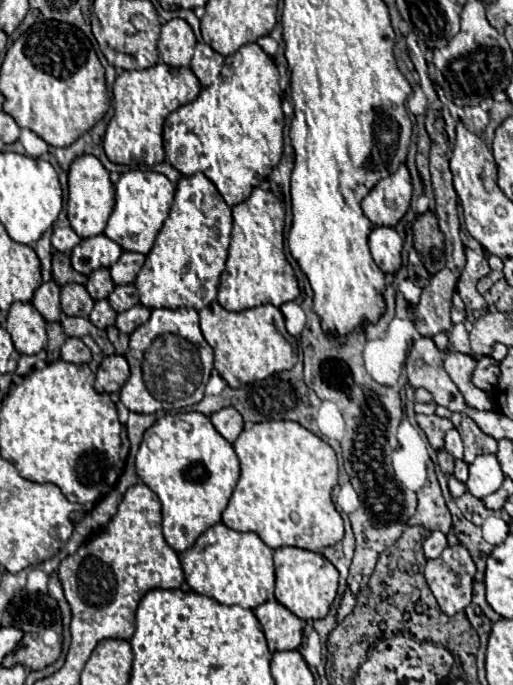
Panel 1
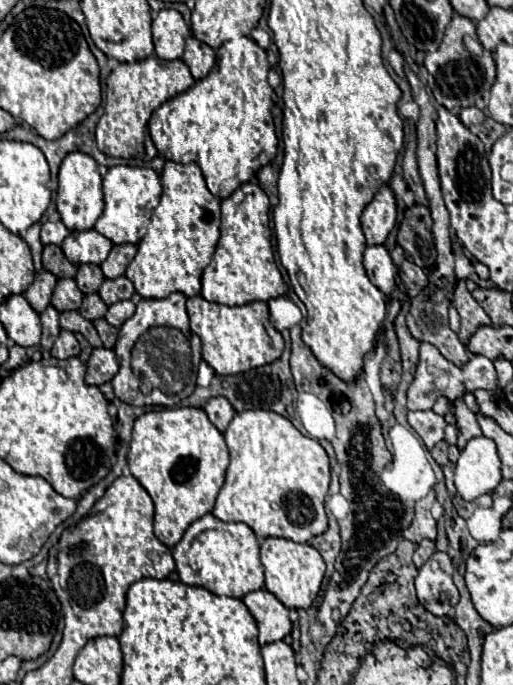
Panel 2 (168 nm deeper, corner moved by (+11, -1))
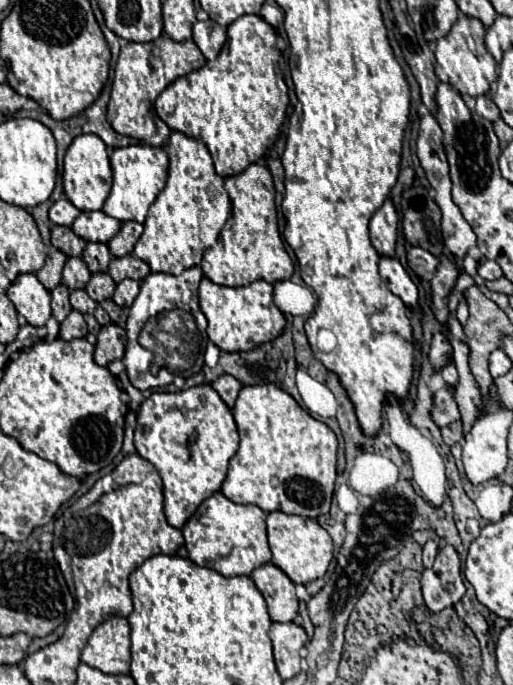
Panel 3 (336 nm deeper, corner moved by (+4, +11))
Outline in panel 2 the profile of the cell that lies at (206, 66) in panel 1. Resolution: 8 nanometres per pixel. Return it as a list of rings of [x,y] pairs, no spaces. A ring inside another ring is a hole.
[[[189,36],[187,44],[185,44],[183,62],[189,66],[193,78],[201,80],[201,78],[205,78],[209,74],[209,70],[215,64],[215,50],[209,48],[205,42],[197,40],[195,36]]]

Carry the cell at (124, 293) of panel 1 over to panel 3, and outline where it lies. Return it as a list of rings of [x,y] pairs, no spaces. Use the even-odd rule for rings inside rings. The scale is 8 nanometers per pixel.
[[[124,256],[124,258],[112,258],[108,274],[112,276],[112,280],[116,284],[120,284],[126,278],[130,278],[130,280],[144,280],[150,274],[150,268],[148,268],[148,264],[144,264],[136,256]]]

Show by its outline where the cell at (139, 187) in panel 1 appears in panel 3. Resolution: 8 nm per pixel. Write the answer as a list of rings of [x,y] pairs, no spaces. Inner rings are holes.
[[[138,144],[138,146],[116,148],[110,154],[110,164],[112,174],[114,174],[114,182],[112,182],[110,196],[106,198],[102,212],[120,220],[120,222],[134,220],[134,222],[144,224],[150,204],[156,200],[156,196],[166,186],[168,156],[160,148]]]

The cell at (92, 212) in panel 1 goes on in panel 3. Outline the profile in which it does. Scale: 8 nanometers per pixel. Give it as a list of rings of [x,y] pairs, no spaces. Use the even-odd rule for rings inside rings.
[[[76,136],[76,140],[70,144],[66,156],[64,156],[64,194],[66,198],[82,212],[102,210],[104,200],[110,194],[112,186],[112,170],[110,160],[106,152],[106,144],[98,136]]]

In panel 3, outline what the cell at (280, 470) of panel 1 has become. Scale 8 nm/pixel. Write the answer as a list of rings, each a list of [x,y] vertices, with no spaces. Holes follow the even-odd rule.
[[[274,384],[244,386],[236,406],[232,408],[232,414],[240,434],[240,448],[230,460],[228,476],[222,484],[222,494],[234,504],[256,504],[264,512],[278,510],[310,520],[318,520],[318,516],[328,514],[336,482],[336,434],[324,422],[314,420],[308,412],[304,412],[298,402],[288,396],[288,392],[280,392],[280,388]]]

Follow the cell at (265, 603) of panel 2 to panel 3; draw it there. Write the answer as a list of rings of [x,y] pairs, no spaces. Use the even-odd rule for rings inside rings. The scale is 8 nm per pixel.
[[[274,564],[256,568],[250,578],[262,592],[272,622],[292,622],[298,614],[298,598],[292,580],[288,580],[288,576],[284,576]]]

